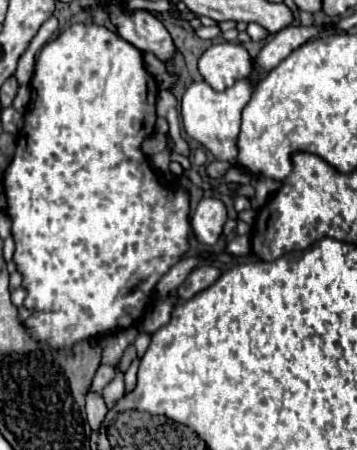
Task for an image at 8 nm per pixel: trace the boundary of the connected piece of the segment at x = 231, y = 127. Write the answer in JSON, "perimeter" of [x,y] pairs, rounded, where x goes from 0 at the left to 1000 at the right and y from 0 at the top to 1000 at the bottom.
{"perimeter":[[[700,171],[661,180],[644,198],[611,207],[599,202],[583,184],[560,180],[560,184],[538,184],[515,216],[510,216],[510,233],[504,233],[504,251],[510,251],[510,278],[515,291],[555,313],[560,322],[571,322],[577,331],[588,331],[588,340],[611,353],[611,358],[639,358],[650,367],[661,367],[661,349],[667,349],[667,296],[672,296],[672,251],[689,238],[689,229],[700,224],[711,202],[711,180]]]}

